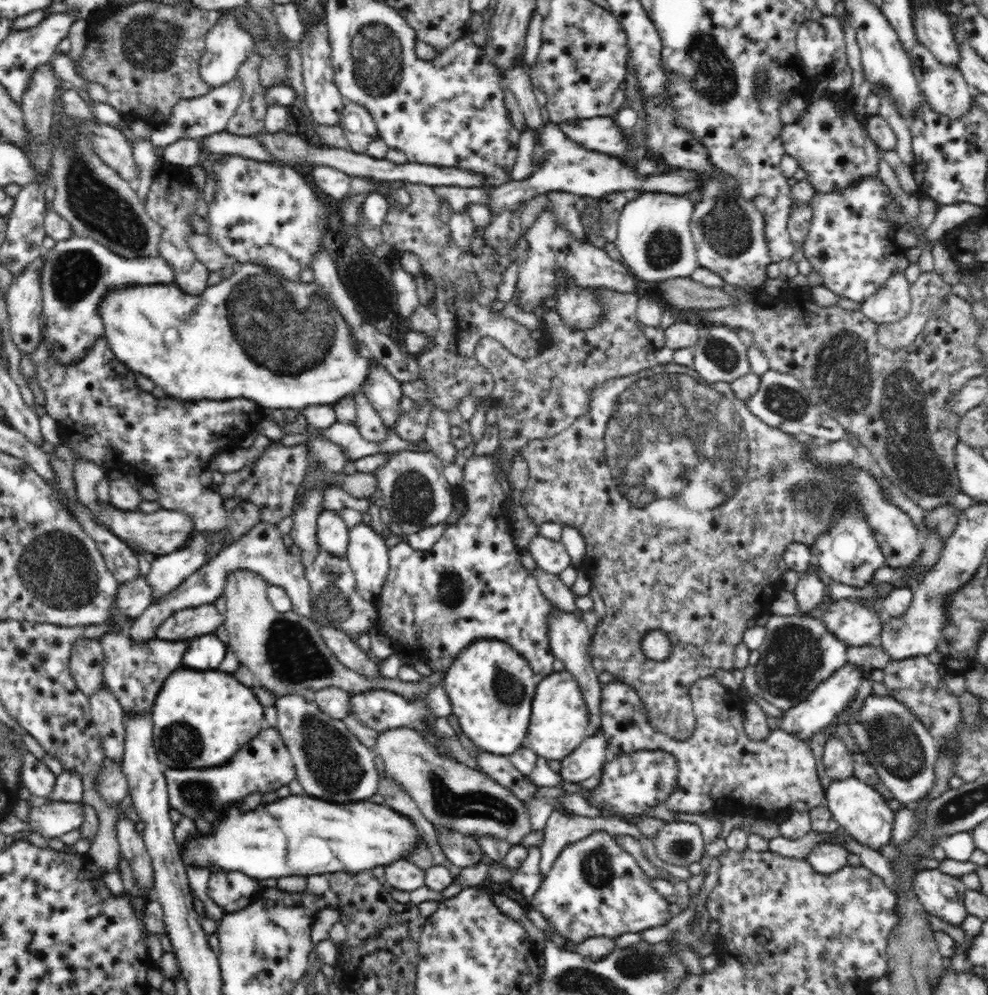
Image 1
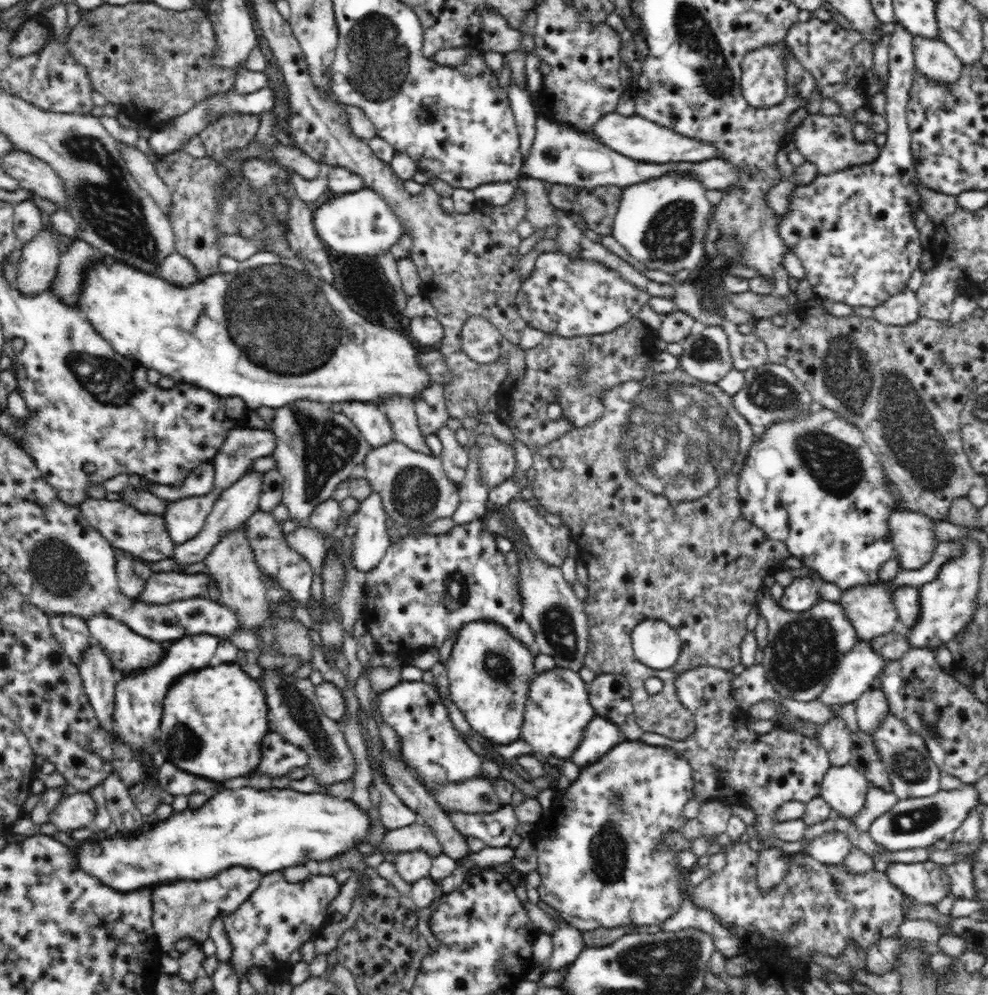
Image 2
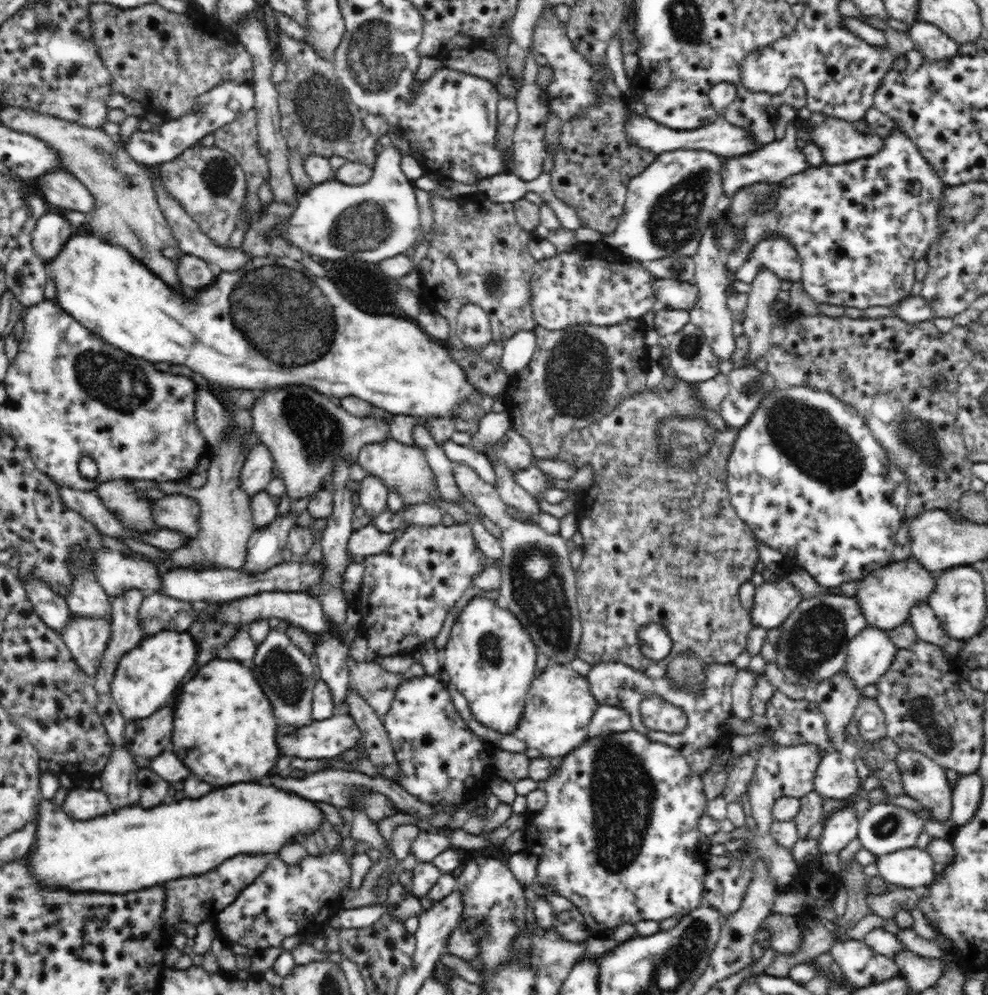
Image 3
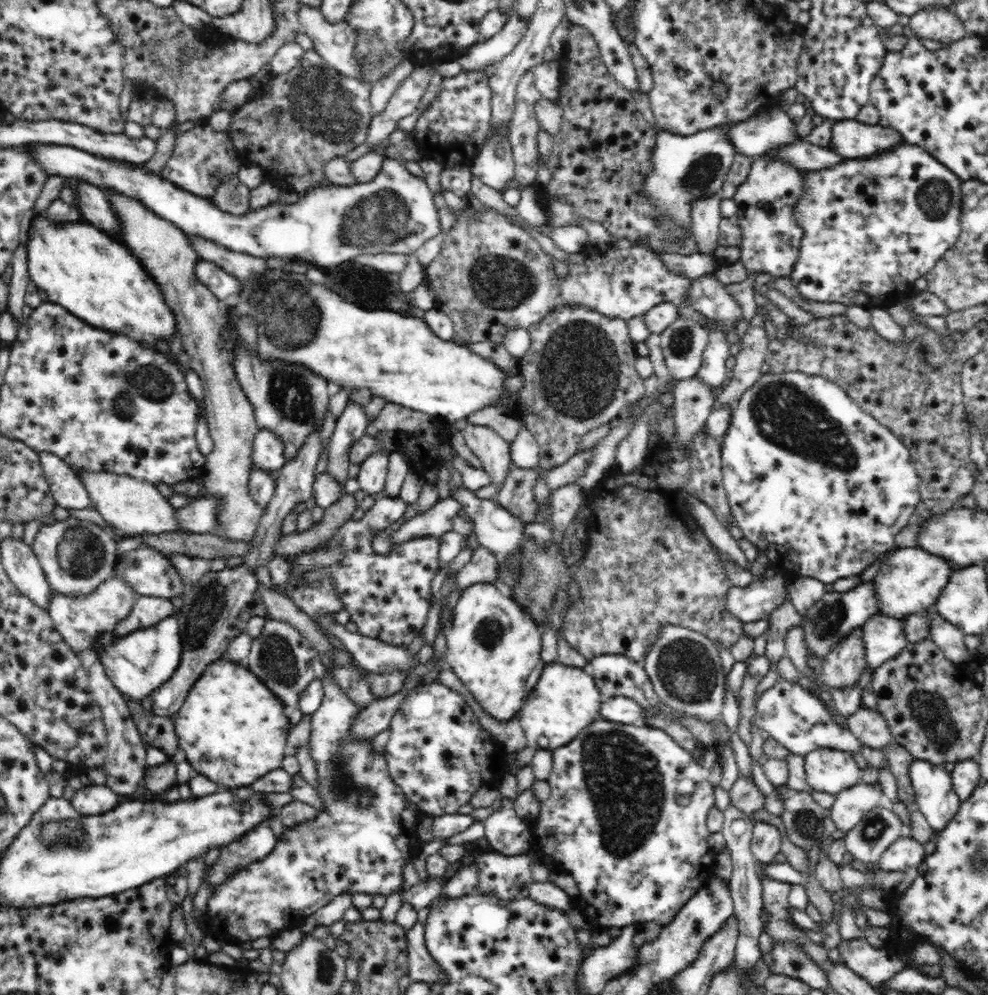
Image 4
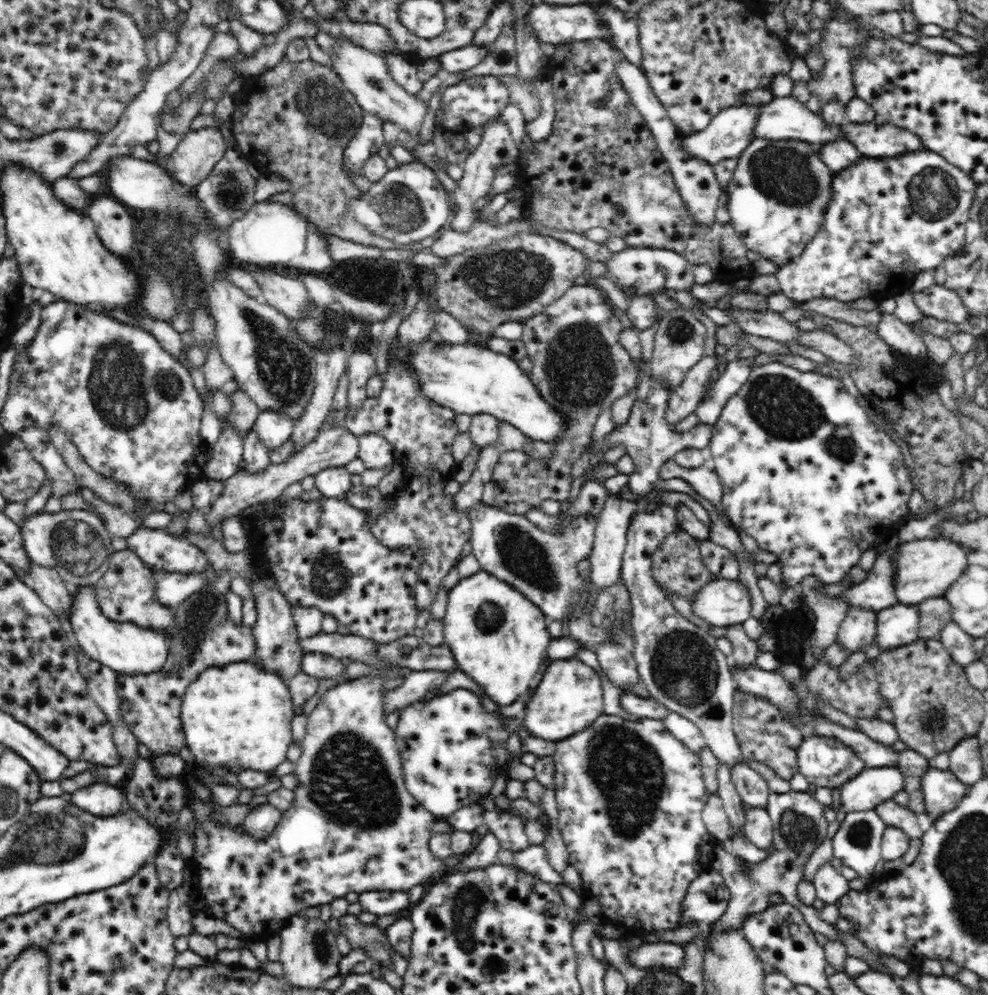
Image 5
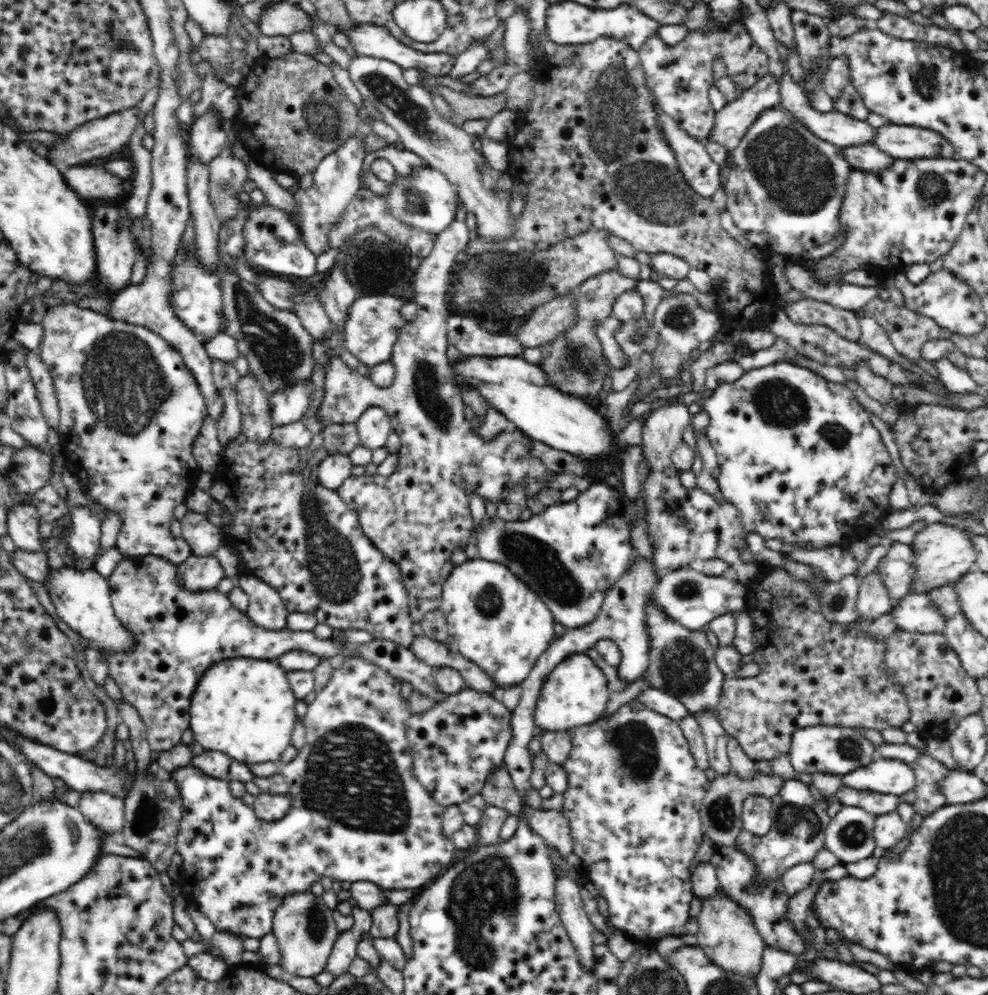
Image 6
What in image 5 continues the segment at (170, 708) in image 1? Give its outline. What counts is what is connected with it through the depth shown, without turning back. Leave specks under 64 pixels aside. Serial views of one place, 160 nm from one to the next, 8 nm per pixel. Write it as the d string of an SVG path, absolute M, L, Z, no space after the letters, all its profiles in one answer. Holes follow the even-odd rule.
M250 661L208 668L198 676L198 680L188 686L182 699L180 719L186 739L185 746L196 756L196 764L204 768L226 766L234 775L242 770L270 772L286 760L288 746L293 742L291 723L295 709L284 680L278 675L262 671L260 666Z

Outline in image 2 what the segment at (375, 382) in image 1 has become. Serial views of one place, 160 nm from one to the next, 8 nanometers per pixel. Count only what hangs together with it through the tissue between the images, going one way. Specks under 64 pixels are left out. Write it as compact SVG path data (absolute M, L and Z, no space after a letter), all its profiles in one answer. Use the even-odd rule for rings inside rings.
M396 396L392 399L378 399L372 404L377 404L390 419L396 441L432 456L432 450L425 444L426 434L422 434L420 427L418 427L414 401L410 401L408 397Z

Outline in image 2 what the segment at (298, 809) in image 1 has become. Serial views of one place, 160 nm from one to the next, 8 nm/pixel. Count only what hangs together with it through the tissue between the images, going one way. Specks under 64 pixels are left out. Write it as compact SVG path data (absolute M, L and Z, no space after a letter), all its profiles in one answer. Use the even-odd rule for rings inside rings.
M254 788L238 790L222 789L202 808L186 808L165 821L146 826L132 836L116 835L103 841L82 845L72 855L76 855L78 865L86 873L98 878L106 886L117 891L131 891L142 887L156 887L170 880L198 881L212 878L215 874L232 866L244 866L258 870L263 875L276 870L286 870L292 866L313 865L336 858L355 848L358 842L368 838L370 815L358 809L352 801L339 800L326 794L302 794L288 789L258 791Z

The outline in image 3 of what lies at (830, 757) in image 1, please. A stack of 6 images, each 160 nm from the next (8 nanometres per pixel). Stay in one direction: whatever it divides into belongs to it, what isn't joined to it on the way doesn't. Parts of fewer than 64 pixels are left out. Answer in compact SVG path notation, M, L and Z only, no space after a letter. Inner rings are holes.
M846 670L824 680L816 689L806 691L805 699L816 702L824 715L832 750L840 752L848 741L844 734L861 695Z

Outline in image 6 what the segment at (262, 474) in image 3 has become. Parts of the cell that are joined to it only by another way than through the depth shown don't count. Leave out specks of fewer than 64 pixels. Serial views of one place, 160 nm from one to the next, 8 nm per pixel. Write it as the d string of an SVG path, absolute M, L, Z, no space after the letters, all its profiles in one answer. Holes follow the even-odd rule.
M300 380L292 386L282 386L282 390L274 392L269 398L270 416L273 426L290 424L305 418L309 404L313 382Z

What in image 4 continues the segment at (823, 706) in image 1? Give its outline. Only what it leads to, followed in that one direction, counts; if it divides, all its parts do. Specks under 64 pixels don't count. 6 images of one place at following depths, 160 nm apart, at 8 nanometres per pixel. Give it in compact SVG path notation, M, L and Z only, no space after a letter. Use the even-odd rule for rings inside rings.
M879 613L861 626L861 637L866 648L865 660L872 672L888 660L896 658L909 644L903 620Z

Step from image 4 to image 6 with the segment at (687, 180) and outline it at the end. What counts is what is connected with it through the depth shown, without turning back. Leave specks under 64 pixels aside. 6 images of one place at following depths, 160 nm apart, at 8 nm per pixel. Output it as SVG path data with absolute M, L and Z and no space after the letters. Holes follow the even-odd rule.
M768 72L759 78L754 86L744 89L740 97L715 113L713 129L708 137L731 153L758 116L777 104L779 88L780 80L773 74Z

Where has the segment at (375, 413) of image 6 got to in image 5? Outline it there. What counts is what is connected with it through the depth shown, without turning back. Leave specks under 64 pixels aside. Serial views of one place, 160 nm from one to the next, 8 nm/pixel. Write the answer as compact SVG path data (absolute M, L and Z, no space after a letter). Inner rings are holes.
M368 432L358 436L359 458L368 470L383 470L396 459L394 447L381 434Z

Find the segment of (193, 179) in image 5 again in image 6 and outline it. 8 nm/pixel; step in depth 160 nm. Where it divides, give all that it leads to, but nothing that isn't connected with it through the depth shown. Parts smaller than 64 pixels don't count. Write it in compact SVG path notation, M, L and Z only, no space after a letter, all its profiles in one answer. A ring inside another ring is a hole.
M205 112L194 120L190 128L190 139L187 143L187 153L197 158L200 163L208 165L220 154L227 141L220 120L215 113Z

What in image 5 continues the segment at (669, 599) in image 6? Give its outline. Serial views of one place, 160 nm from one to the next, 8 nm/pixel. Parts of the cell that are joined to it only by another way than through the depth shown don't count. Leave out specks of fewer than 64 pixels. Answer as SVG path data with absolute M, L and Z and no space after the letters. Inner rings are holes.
M714 578L698 590L691 607L711 626L741 625L751 616L749 587L739 580Z

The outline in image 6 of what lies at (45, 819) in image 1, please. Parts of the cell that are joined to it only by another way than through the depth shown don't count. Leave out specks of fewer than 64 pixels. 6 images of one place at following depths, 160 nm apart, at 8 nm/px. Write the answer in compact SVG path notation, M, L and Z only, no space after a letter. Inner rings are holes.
M85 791L79 799L80 812L106 836L120 832L125 824L125 799L106 792Z

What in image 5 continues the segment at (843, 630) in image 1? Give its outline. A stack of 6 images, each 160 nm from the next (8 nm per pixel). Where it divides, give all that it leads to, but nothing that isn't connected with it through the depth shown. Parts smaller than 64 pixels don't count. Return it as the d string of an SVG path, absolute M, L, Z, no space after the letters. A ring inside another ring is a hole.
M934 534L900 544L893 578L897 602L914 606L928 598L944 596L950 585L956 582L972 560L959 544Z

